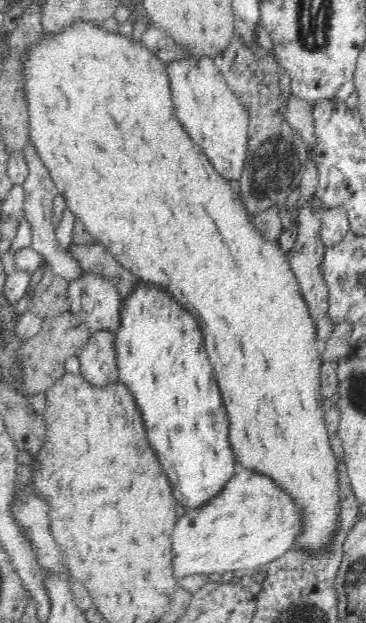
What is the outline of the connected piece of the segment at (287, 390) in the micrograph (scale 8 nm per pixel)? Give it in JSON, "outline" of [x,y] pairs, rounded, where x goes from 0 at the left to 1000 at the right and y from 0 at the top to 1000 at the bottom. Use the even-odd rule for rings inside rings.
{"outline":[[[205,35],[194,42],[183,42],[178,48],[156,51],[156,55],[128,55],[117,51],[117,61],[107,63],[93,72],[79,72],[71,77],[74,90],[68,90],[68,103],[63,103],[63,119],[60,119],[60,133],[63,144],[68,146],[68,161],[74,165],[74,183],[79,185],[79,204],[82,204],[82,225],[87,233],[96,236],[101,247],[112,252],[117,263],[131,270],[139,286],[153,295],[158,308],[172,315],[180,324],[180,334],[199,340],[202,347],[216,350],[232,366],[238,376],[246,376],[254,382],[254,387],[268,387],[279,393],[287,393],[287,398],[298,400],[298,404],[317,413],[325,425],[342,429],[350,435],[358,435],[374,448],[399,456],[418,456],[421,459],[445,461],[451,467],[467,470],[467,477],[478,477],[484,485],[495,491],[505,493],[541,517],[541,522],[549,525],[549,533],[555,535],[555,549],[560,554],[560,562],[566,563],[566,571],[571,576],[571,584],[582,592],[582,600],[587,610],[593,612],[598,626],[604,628],[604,636],[612,645],[615,658],[620,658],[620,668],[626,668],[626,709],[648,745],[669,748],[675,754],[702,754],[708,761],[724,761],[735,767],[746,767],[746,774],[762,780],[762,785],[790,791],[795,801],[811,807],[811,814],[822,814],[822,830],[828,830],[828,841],[822,846],[822,857],[811,864],[803,876],[817,878],[822,884],[833,888],[850,888],[850,891],[877,891],[904,873],[913,859],[921,854],[921,843],[926,843],[926,825],[929,825],[929,801],[926,801],[926,770],[923,770],[923,738],[910,724],[899,709],[899,692],[893,690],[893,682],[888,681],[888,669],[880,653],[883,634],[874,626],[874,594],[883,586],[883,578],[872,576],[872,557],[877,557],[874,549],[866,546],[866,530],[863,520],[850,510],[850,502],[844,501],[842,491],[828,478],[825,469],[820,467],[817,453],[809,449],[809,443],[798,435],[787,409],[779,409],[768,401],[768,395],[757,388],[727,387],[719,384],[719,376],[708,372],[708,368],[691,360],[689,347],[678,343],[664,323],[656,319],[656,315],[637,308],[631,295],[626,291],[648,289],[658,286],[658,276],[664,276],[664,266],[669,263],[669,250],[675,250],[678,238],[678,199],[680,199],[680,185],[669,177],[669,172],[658,167],[658,162],[650,159],[650,154],[623,141],[620,130],[604,120],[604,112],[598,109],[598,98],[577,91],[552,91],[549,95],[522,93],[497,93],[489,98],[467,98],[456,103],[437,96],[407,82],[407,77],[396,75],[391,69],[372,67],[358,59],[333,58],[331,55],[311,53],[306,48],[284,42],[265,42],[254,35]]]}

